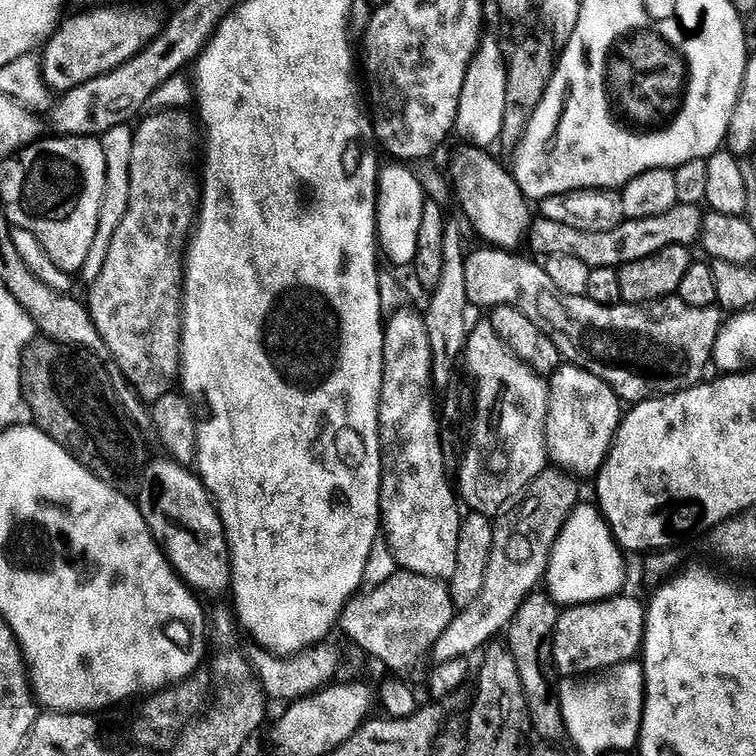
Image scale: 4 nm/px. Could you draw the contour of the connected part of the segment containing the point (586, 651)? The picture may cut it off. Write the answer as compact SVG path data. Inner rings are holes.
M629 594L612 596L593 604L573 604L559 613L552 634L551 656L561 677L583 678L635 661L644 643L646 608Z

